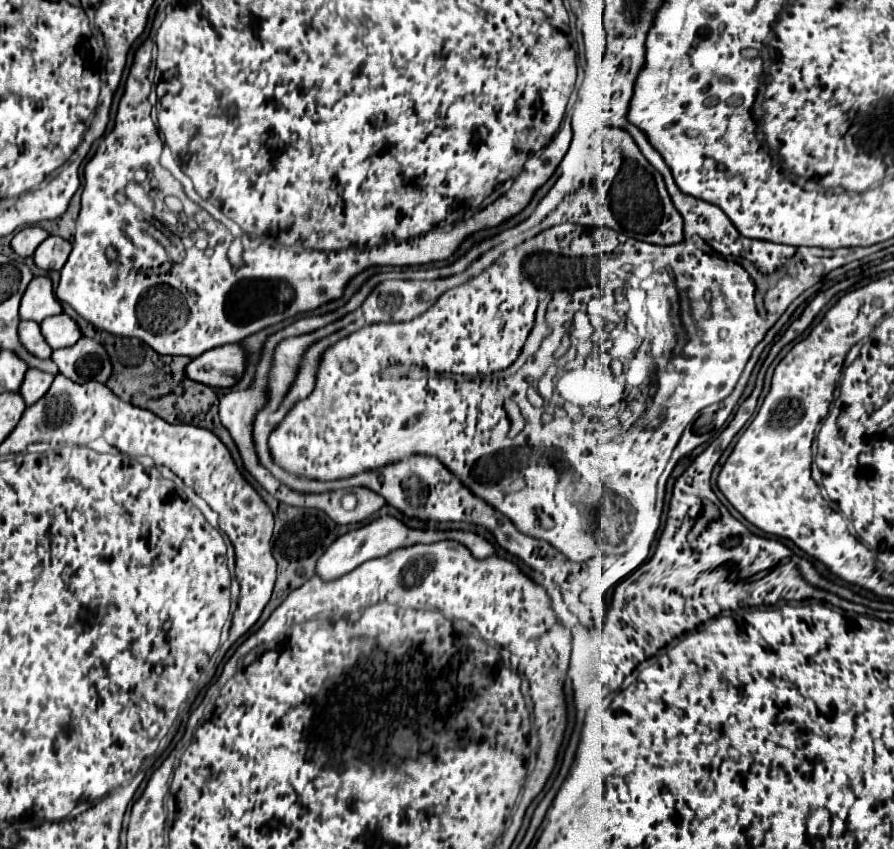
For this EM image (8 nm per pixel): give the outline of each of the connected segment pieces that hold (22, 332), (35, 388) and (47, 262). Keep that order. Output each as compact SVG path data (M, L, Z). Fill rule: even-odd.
M21 321L19 323L19 341L23 343L23 347L39 357L39 359L49 359L51 357L51 347L47 345L47 341L43 339L39 325L35 321Z
M29 369L29 371L25 373L23 385L21 385L21 389L19 389L19 395L23 397L25 405L31 407L35 401L39 401L39 399L47 393L51 381L53 381L53 375L43 373L43 371L39 371L39 369Z
M51 235L37 247L37 251L33 253L33 261L43 271L51 271L51 269L61 271L69 253L71 253L71 243Z

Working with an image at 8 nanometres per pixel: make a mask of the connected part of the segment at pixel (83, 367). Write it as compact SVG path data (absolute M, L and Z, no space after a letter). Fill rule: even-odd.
M81 337L71 347L53 351L51 359L59 367L59 373L75 383L105 383L111 375L111 361L107 351L97 341L87 337Z

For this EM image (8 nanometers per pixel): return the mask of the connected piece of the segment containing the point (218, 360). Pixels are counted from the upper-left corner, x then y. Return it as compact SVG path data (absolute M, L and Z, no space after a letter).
M223 345L195 357L185 367L185 377L209 387L231 387L245 367L245 351L241 345Z

